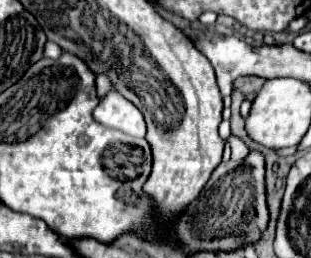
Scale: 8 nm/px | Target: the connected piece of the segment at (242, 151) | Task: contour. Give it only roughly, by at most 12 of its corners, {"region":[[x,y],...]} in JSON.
{"region":[[237,136],[229,138],[231,158],[243,162],[249,152],[247,144]]}

